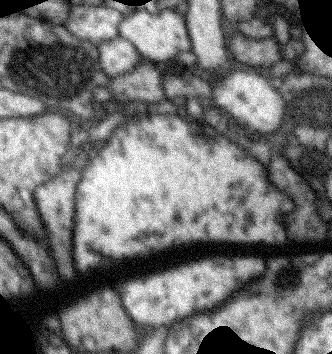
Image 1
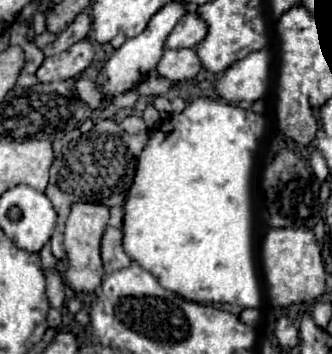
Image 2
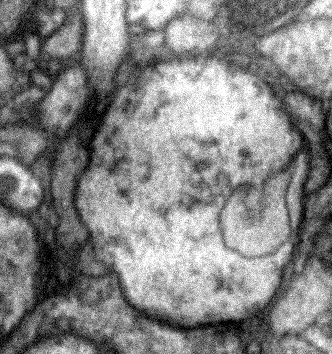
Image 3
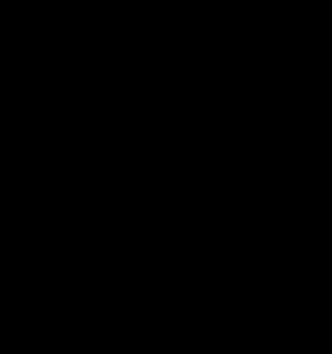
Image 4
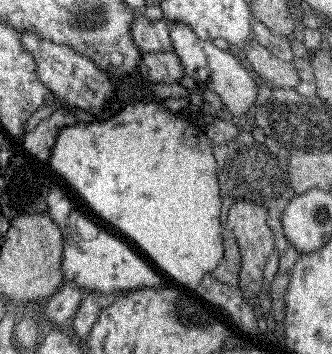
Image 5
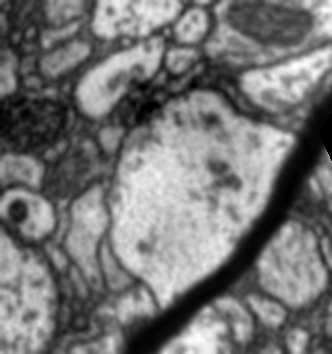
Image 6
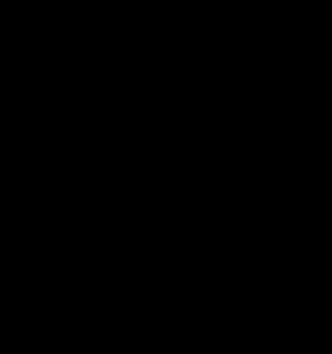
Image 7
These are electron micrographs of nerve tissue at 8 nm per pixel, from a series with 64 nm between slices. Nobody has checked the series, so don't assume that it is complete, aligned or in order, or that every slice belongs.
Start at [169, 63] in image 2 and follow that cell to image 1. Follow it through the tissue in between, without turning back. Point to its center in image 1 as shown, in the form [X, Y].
[145, 86]

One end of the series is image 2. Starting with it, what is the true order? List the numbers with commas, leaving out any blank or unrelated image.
2, 5, 6, 1, 3

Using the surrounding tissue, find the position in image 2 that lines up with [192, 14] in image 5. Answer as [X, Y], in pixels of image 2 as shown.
[153, 7]

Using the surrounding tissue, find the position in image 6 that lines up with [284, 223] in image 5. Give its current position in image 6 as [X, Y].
[54, 224]

